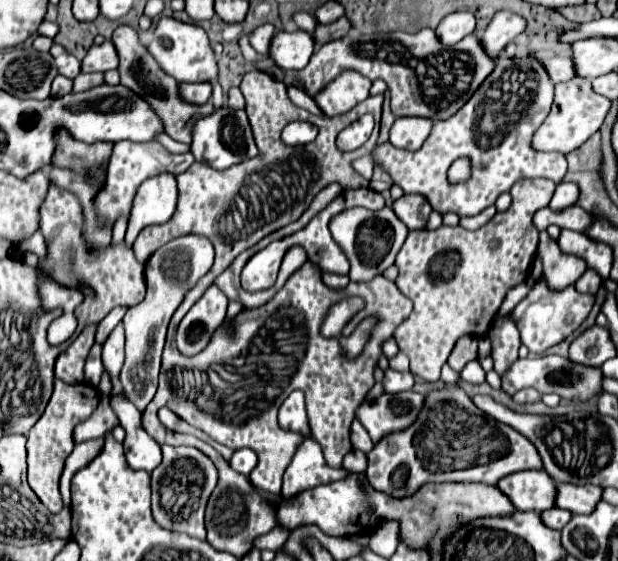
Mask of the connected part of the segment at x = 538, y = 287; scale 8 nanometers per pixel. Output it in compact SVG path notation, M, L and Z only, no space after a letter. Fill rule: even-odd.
M539 277L533 283L527 297L511 311L511 315L513 315L513 319L521 331L523 345L527 345L529 351L541 355L549 347L563 341L567 335L571 335L583 323L583 319L589 315L593 305L595 305L595 295L579 293L575 289L575 285L567 285L565 289L555 291L547 285L545 277Z

